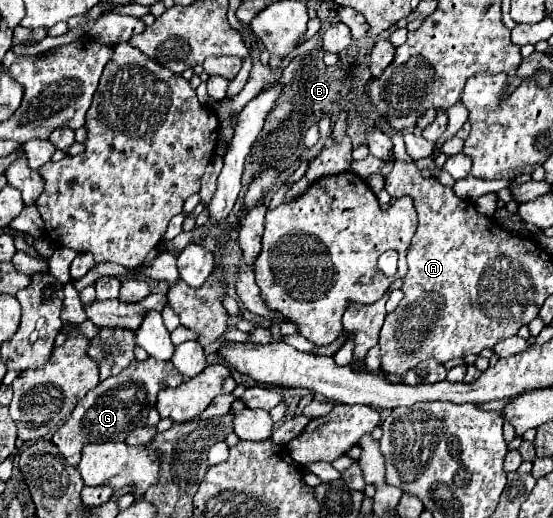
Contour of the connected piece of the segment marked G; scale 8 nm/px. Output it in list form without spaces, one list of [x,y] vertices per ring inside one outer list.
[[[148,357],[146,361],[132,361],[130,367],[126,367],[120,375],[108,377],[76,403],[70,419],[52,435],[52,443],[60,449],[64,459],[76,467],[76,463],[80,463],[80,451],[84,445],[124,441],[128,431],[144,425],[148,411],[156,405],[158,391],[178,387],[182,381],[180,371],[176,371],[170,361],[158,361],[154,357]]]

